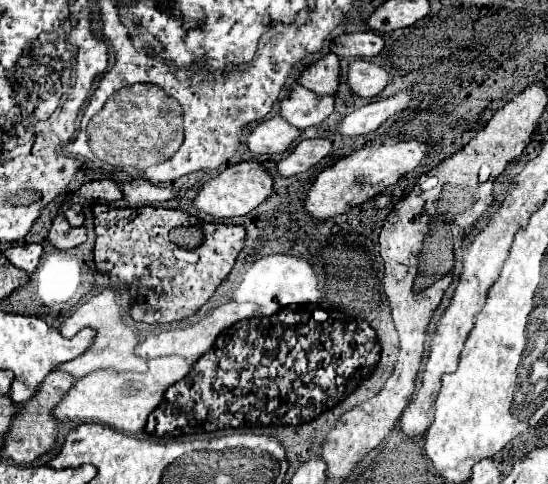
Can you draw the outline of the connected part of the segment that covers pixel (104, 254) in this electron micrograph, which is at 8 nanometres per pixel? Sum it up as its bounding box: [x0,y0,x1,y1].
[94,205,246,323]

